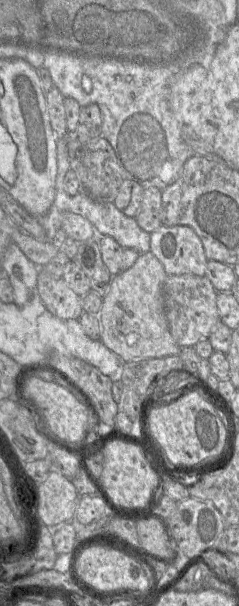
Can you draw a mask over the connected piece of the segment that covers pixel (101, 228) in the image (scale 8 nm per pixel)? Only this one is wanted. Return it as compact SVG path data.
M69 134L57 140L57 176L55 199L49 211L38 217L39 223L45 229L46 240L52 242L57 230L61 228L62 216L66 212L80 214L91 222L98 236L110 236L114 238L122 248L130 248L139 254L150 251L150 233L144 231L137 224L135 218L126 216L112 201L99 201L92 198L88 193L79 191L76 195L69 195L64 185L64 177L71 168L71 158L67 149L67 138Z

